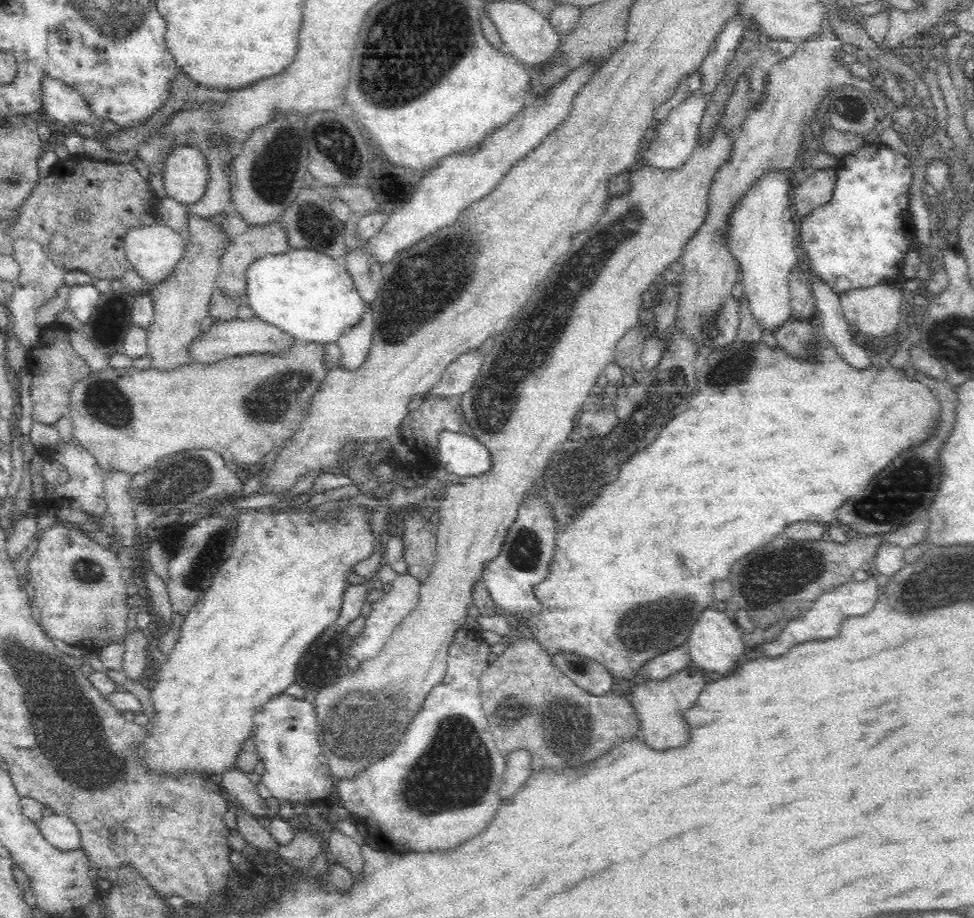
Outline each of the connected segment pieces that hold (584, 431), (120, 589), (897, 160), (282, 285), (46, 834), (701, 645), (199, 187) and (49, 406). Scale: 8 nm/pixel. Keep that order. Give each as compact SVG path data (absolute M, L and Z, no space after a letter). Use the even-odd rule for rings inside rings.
M613 408L593 413L587 411L578 414L578 432L582 439L603 439L606 438L617 426L620 426L620 416Z
M57 520L40 535L34 552L28 558L28 568L34 587L34 604L40 612L40 624L49 638L62 640L66 644L76 645L86 650L99 650L104 640L120 642L124 638L127 610L123 606L128 597L126 582L122 578L122 567L116 562L114 553L89 538L86 533L64 526Z
M879 140L865 142L862 148L840 156L835 166L836 180L831 197L824 206L813 210L798 229L804 263L811 282L820 284L838 299L844 298L850 289L866 289L886 285L901 289L908 280L904 276L904 258L911 250L912 238L916 238L910 202L912 202L912 178L918 169L902 153L884 146Z
M290 247L286 252L268 255L252 261L247 268L248 296L245 302L251 305L263 321L290 331L294 336L315 344L336 342L342 333L362 326L366 314L373 314L372 302L358 291L356 279L347 269L342 257L332 256L313 248Z
M54 813L50 816L41 814L32 822L42 839L56 850L69 851L81 848L78 827L69 818Z
M708 607L699 612L686 642L692 662L703 670L716 670L716 672L726 672L728 668L734 668L736 662L742 659L741 656L747 647L740 626L734 619L726 612L711 610Z
M180 147L172 151L165 164L165 190L168 196L185 205L193 205L211 184L211 162L198 147Z
M62 330L42 332L34 350L27 354L26 366L32 374L30 398L33 408L33 420L46 425L54 425L62 416L69 414L69 402L73 384L91 374L91 367L71 346Z

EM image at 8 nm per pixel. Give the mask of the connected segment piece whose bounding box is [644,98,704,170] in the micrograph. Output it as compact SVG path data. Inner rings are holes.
M703 98L677 106L666 120L655 124L655 136L644 158L661 169L681 169L695 151L696 132L702 116Z

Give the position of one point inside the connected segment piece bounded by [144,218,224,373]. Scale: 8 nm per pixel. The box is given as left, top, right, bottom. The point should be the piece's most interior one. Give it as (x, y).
(180, 303)

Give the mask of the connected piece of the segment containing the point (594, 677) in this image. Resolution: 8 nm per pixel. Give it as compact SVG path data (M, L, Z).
M558 655L553 658L558 668L562 669L576 684L595 695L614 692L614 676L595 660L576 657L576 655Z

